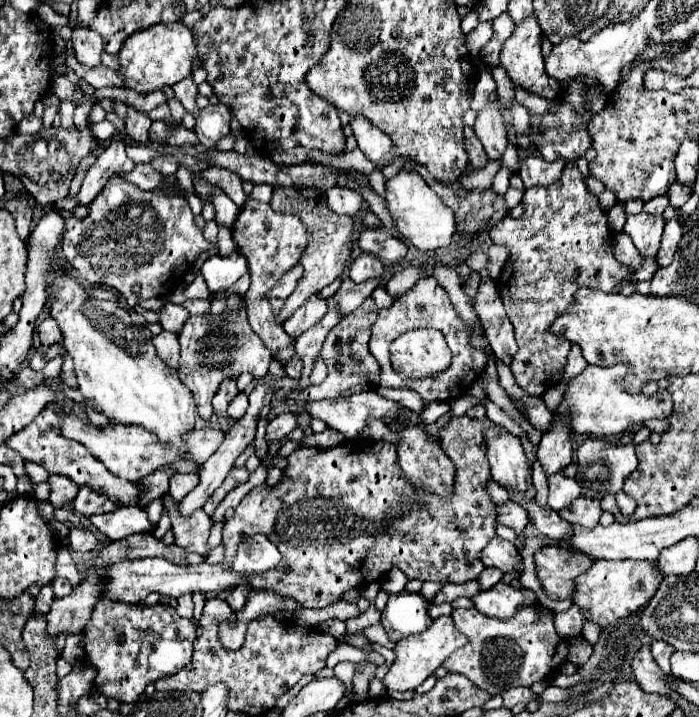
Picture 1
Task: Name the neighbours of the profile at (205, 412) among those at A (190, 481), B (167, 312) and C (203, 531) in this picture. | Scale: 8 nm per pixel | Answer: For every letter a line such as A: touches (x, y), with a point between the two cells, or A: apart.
A: apart
B: touches (183, 324)
C: apart

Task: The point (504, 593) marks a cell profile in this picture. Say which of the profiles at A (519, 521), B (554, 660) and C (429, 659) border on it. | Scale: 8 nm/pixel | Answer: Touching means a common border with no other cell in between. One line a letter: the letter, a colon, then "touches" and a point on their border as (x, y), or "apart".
A: apart
B: touches (498, 617)
C: apart

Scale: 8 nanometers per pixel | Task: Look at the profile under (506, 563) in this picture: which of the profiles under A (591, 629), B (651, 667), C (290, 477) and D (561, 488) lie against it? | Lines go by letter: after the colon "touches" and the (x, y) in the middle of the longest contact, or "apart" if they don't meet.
A: apart
B: apart
C: touches (482, 549)
D: apart

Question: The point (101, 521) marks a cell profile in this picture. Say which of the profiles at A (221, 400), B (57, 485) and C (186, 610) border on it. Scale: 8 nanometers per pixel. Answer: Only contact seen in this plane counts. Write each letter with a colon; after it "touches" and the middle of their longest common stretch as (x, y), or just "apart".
A: apart
B: apart
C: apart

